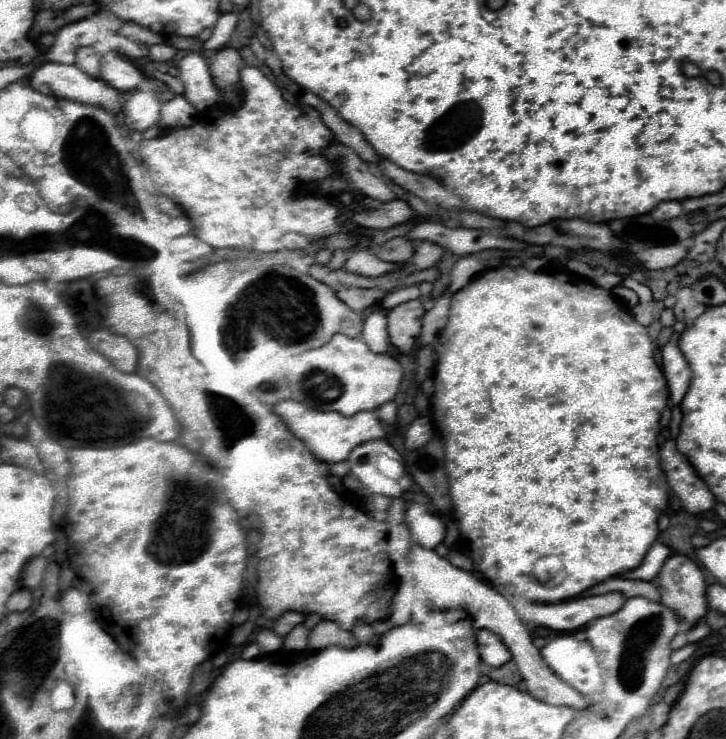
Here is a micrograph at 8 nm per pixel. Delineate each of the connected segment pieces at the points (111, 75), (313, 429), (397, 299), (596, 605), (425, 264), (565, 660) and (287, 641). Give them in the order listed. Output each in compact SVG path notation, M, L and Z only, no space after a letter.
M108 52L100 58L100 76L120 92L136 90L144 80L144 74L118 52Z
M280 400L272 406L272 410L274 410L274 414L278 414L284 420L284 424L290 428L290 432L296 434L296 438L300 438L308 446L308 450L316 456L316 460L328 462L328 464L346 460L350 450L354 450L354 446L358 446L362 442L386 436L386 426L380 422L376 412L372 412L372 410L358 412L354 416L342 416L338 412L310 410L306 404L296 402L296 400Z
M408 286L408 288L400 288L400 290L390 292L380 304L382 304L382 308L394 308L394 306L398 306L402 302L410 302L414 298L420 298L420 296L422 294L420 294L418 286Z
M612 592L612 594L586 596L586 598L576 598L576 600L568 600L568 602L558 602L558 604L536 604L536 602L522 600L522 598L512 598L510 602L516 608L522 622L534 622L536 626L544 626L544 628L550 628L556 632L576 632L576 630L584 628L586 624L590 624L594 618L602 618L606 614L618 612L624 604L624 596L618 592Z
M420 242L416 246L412 258L410 258L410 264L414 264L416 270L426 270L426 268L434 266L440 260L442 252L444 252L444 248L440 248L434 242Z
M558 634L542 648L542 658L558 678L582 694L600 692L604 686L598 654L588 640L576 640L572 634Z
M298 624L286 638L284 638L284 648L286 650L294 650L294 652L302 652L306 650L308 644L308 628L304 624Z

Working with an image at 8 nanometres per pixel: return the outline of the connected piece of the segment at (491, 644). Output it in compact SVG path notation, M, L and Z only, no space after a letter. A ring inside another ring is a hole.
M488 630L478 632L478 652L482 662L488 666L504 666L512 658L510 650L498 640L498 636Z

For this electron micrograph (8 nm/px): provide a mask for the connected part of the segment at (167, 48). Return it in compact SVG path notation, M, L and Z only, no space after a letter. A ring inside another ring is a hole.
M154 44L148 46L148 54L154 62L168 62L176 54L176 48L172 48L170 44Z

